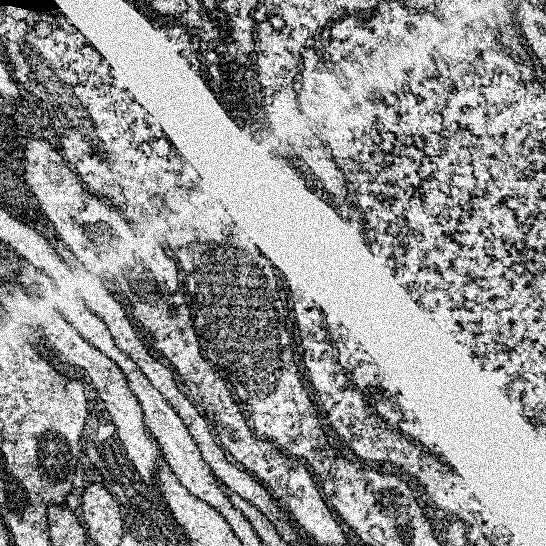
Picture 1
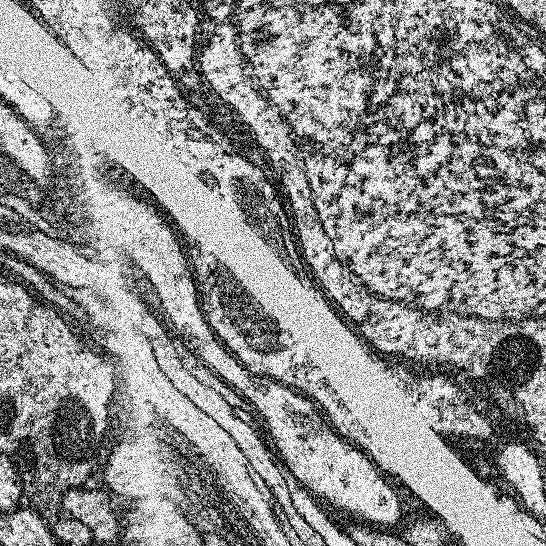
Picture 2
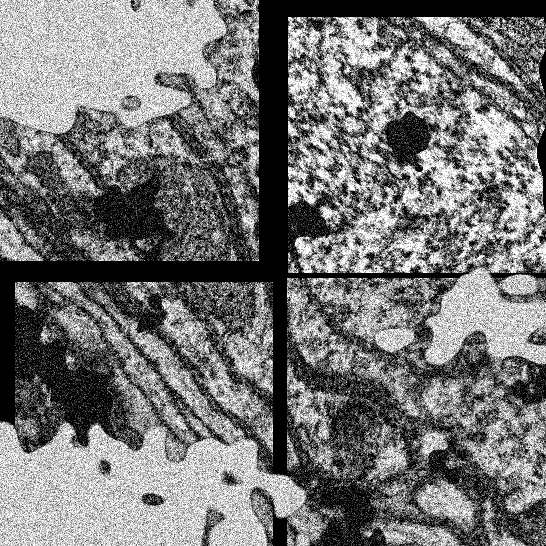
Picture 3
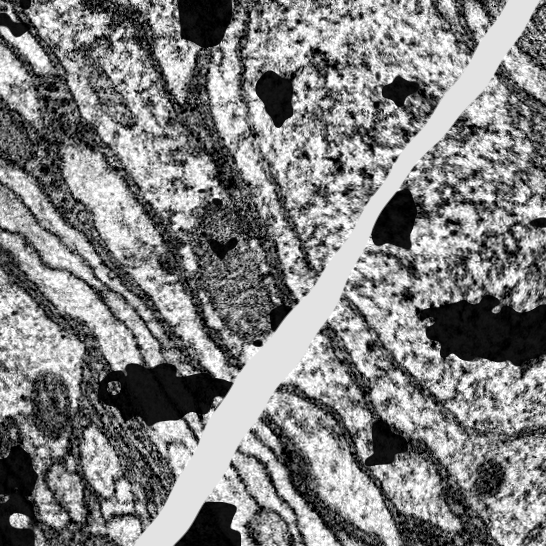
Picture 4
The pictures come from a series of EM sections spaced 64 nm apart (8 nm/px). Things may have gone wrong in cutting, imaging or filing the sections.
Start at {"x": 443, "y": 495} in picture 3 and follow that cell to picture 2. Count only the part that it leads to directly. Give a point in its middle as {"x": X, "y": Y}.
{"x": 519, "y": 465}

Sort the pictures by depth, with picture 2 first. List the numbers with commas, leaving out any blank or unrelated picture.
2, 4, 1, 3

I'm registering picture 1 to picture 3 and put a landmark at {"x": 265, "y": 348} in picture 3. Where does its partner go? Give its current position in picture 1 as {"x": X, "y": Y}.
{"x": 292, "y": 409}

